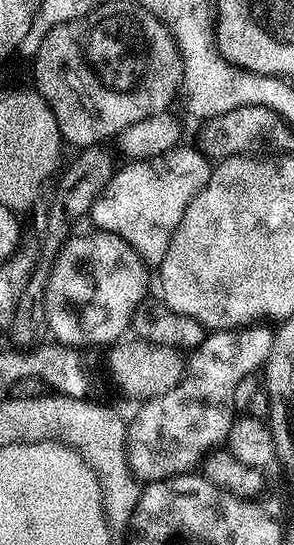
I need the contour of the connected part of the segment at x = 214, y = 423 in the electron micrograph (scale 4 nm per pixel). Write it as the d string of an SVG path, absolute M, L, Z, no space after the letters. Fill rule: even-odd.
M257 322L243 328L231 330L212 330L205 335L203 342L191 349L186 360L184 377L174 390L145 400L139 405L136 417L128 424L128 465L132 467L136 479L141 482L165 480L171 476L183 476L191 473L192 468L207 455L207 452L223 445L237 411L234 406L234 390L242 378L259 373L268 363L268 355L274 346L274 332L271 327Z

